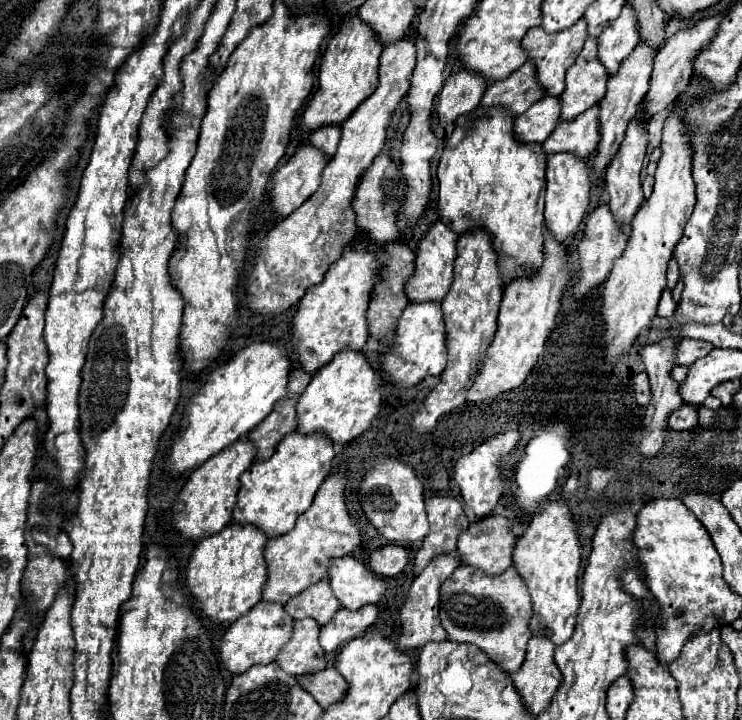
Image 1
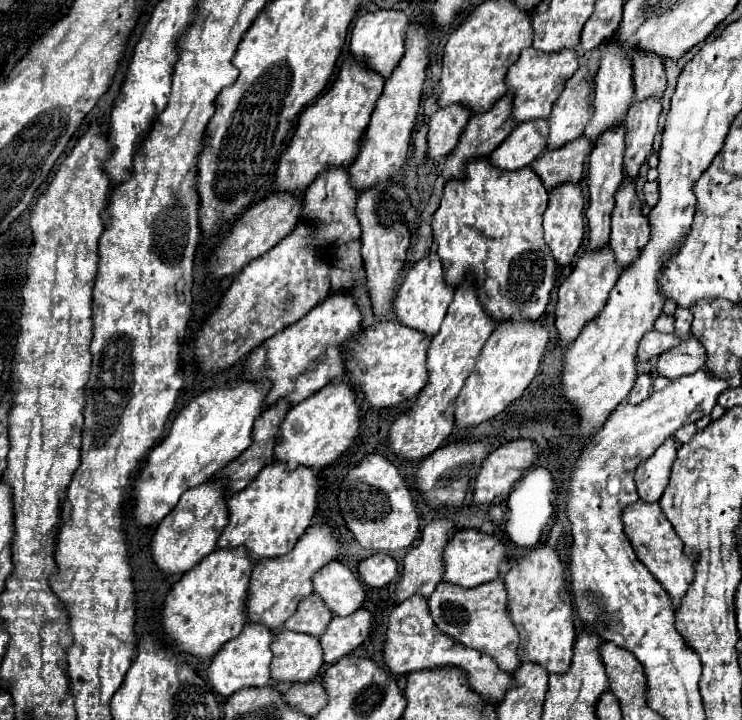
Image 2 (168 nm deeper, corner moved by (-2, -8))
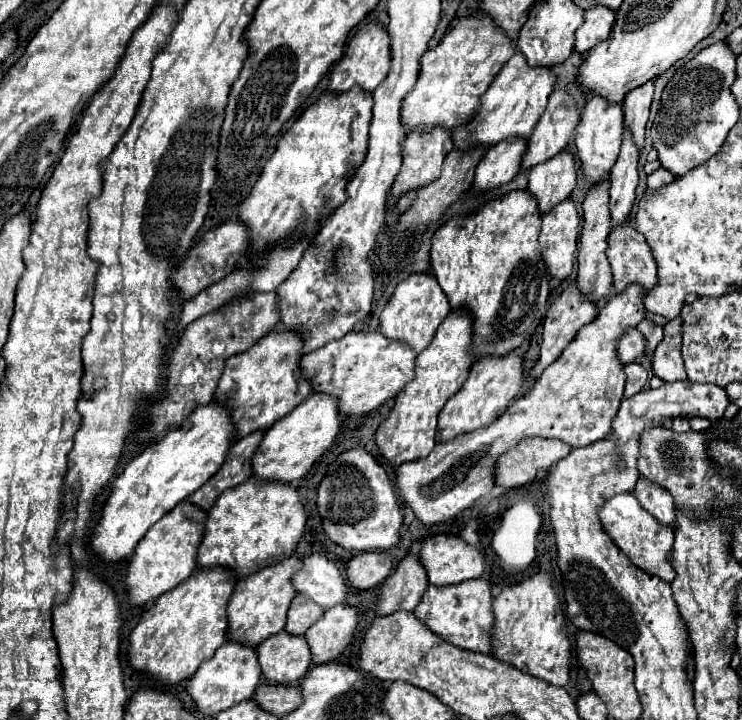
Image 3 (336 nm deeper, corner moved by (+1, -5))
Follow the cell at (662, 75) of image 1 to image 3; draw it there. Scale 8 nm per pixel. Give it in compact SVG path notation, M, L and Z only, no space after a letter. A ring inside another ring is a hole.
M625 131L619 159L613 165L609 177L611 229L623 225L631 215L633 201L635 201L635 187L637 187L637 159L639 159L639 149L635 147L631 133Z

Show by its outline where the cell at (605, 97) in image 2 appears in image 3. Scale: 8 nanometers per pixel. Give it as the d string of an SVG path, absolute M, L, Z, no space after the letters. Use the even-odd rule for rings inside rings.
M591 95L583 109L581 121L575 129L577 155L581 159L581 169L583 169L587 185L595 185L609 177L611 167L615 165L617 155L619 155L621 139L623 139L623 109L621 109L621 105L609 103L607 99L599 97L599 95Z

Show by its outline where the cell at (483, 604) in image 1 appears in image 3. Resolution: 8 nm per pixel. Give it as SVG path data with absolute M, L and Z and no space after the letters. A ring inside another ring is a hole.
M469 579L459 585L435 587L429 585L421 603L415 607L413 615L435 635L443 637L447 643L455 647L463 647L467 651L491 653L491 627L493 627L493 611L491 611L491 585L485 579Z

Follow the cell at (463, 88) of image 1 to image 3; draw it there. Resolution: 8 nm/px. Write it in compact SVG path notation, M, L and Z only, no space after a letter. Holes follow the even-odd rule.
M433 129L427 133L423 131L409 133L401 149L403 165L389 191L389 197L397 201L401 195L435 181L441 173L443 159L451 149L453 149L451 131Z

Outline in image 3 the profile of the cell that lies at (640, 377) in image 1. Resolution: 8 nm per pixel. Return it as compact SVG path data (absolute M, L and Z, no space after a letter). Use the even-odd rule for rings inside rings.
M629 363L629 365L625 365L623 371L627 375L625 397L631 397L631 395L635 395L647 387L647 371L639 363Z

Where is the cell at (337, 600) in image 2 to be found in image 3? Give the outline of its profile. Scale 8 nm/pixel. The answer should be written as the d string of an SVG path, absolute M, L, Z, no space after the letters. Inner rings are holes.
M319 553L303 557L301 569L293 575L293 587L323 609L335 607L347 597L347 583L341 571Z

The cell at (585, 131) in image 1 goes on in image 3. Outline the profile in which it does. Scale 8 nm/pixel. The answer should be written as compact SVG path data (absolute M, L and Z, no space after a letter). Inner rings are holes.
M559 153L553 159L535 165L529 171L529 195L535 197L541 215L549 213L555 203L569 199L577 181L575 161L569 153Z

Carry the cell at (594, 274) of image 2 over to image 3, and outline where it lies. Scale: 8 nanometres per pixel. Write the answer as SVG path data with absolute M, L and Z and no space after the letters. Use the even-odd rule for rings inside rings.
M575 285L565 287L565 291L551 303L551 307L549 307L549 311L547 311L547 315L545 315L545 321L543 321L543 343L541 343L539 359L537 359L537 363L531 367L527 379L529 379L529 381L539 379L539 375L543 373L543 369L549 367L553 361L557 361L559 355L563 353L563 349L575 339L577 331L579 331L583 325L591 323L595 317L597 317L597 305L593 305L593 303L589 303L589 301L583 301L583 297L579 295L579 291L577 291Z

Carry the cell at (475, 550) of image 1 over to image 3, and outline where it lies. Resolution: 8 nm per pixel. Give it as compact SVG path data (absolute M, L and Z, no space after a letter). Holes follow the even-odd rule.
M431 535L423 539L419 561L433 585L463 583L467 579L481 577L485 571L481 551L455 535Z

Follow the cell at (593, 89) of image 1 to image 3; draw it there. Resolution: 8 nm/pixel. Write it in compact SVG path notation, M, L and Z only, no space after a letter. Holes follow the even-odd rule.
M553 91L549 95L545 113L541 115L539 123L535 125L527 141L527 151L523 153L521 169L529 171L531 167L561 153L567 147L577 123L577 105L573 105L571 99L563 99L561 91Z

